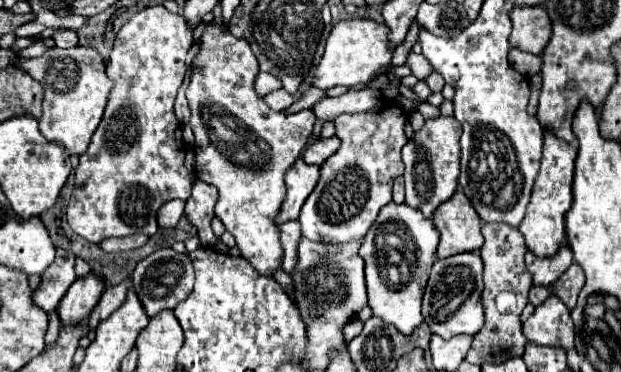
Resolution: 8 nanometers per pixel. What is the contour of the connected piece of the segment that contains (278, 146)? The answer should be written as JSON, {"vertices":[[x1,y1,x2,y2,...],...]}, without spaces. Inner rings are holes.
{"vertices":[[210,26,202,34,202,48,192,62,192,68,194,74,186,90,186,98,192,112,190,126,196,136,194,144,196,178,214,184,218,188,216,216,222,220,226,230,236,238,240,254,254,266,254,270,262,276,272,278,274,272,282,268,284,258,284,250,280,244,280,226,276,224,276,216,286,198,284,176,292,168,292,164,300,158,302,148,306,148,316,116,312,110,300,110,296,114,270,110,266,102,252,88,254,78,258,74,258,60,252,54,248,42,234,38,220,26]]}

